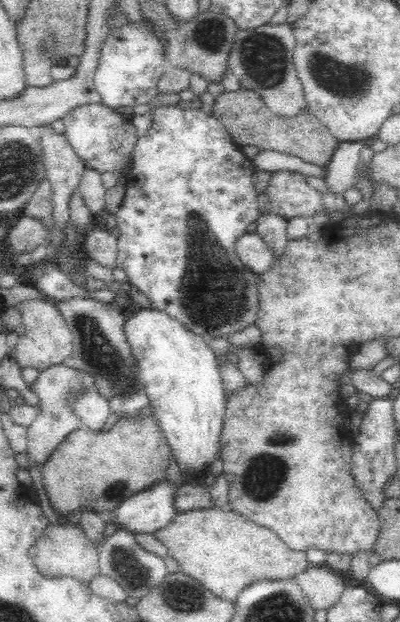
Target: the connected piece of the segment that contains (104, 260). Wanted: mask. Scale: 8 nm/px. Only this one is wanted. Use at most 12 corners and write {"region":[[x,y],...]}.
{"region":[[106,227],[86,232],[86,258],[114,269],[118,239]]}

